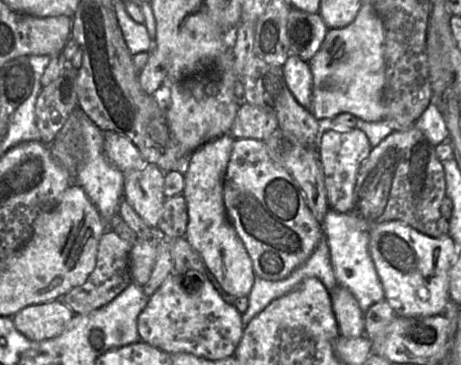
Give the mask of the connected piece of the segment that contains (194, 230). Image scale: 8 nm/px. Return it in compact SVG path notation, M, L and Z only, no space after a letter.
M227 133L196 149L186 162L183 196L187 203L188 223L184 237L200 254L206 268L223 290L232 297L248 296L256 277L251 258L226 214L223 179L235 138Z

